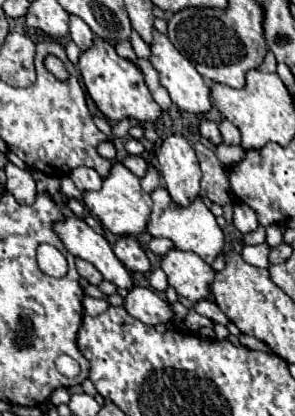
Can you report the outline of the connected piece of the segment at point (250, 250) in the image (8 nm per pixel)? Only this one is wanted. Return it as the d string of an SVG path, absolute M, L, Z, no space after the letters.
M262 243L262 245L246 245L240 255L242 255L242 259L246 263L250 263L254 267L264 267L266 269L270 265L268 263L268 251L270 251L270 247L266 243Z

